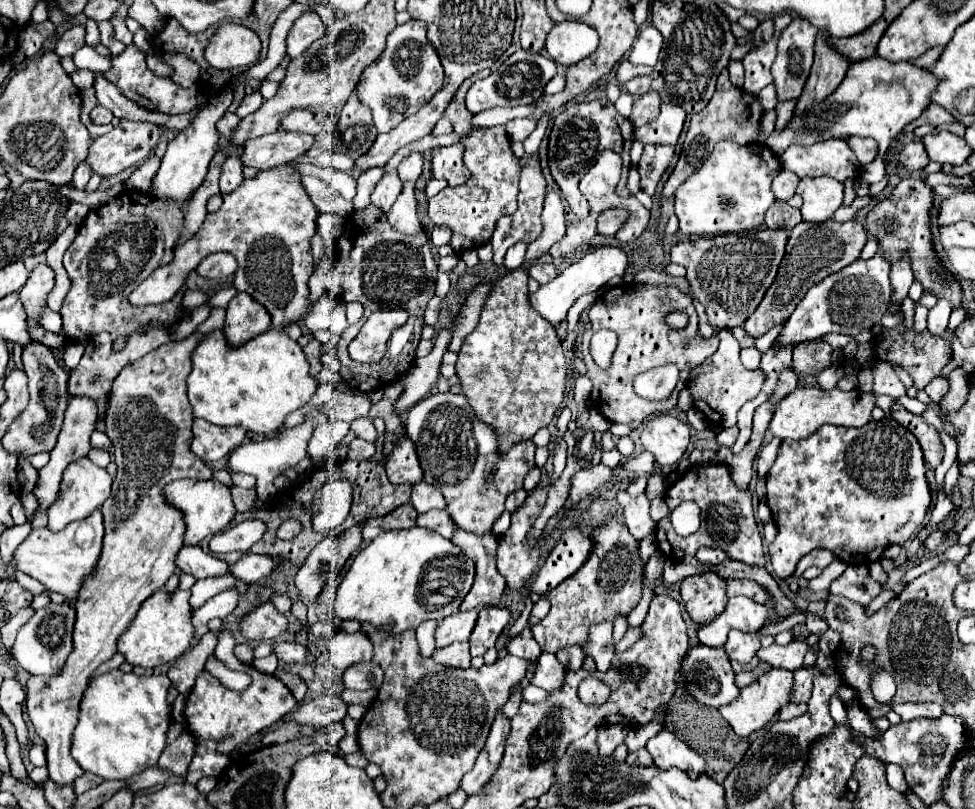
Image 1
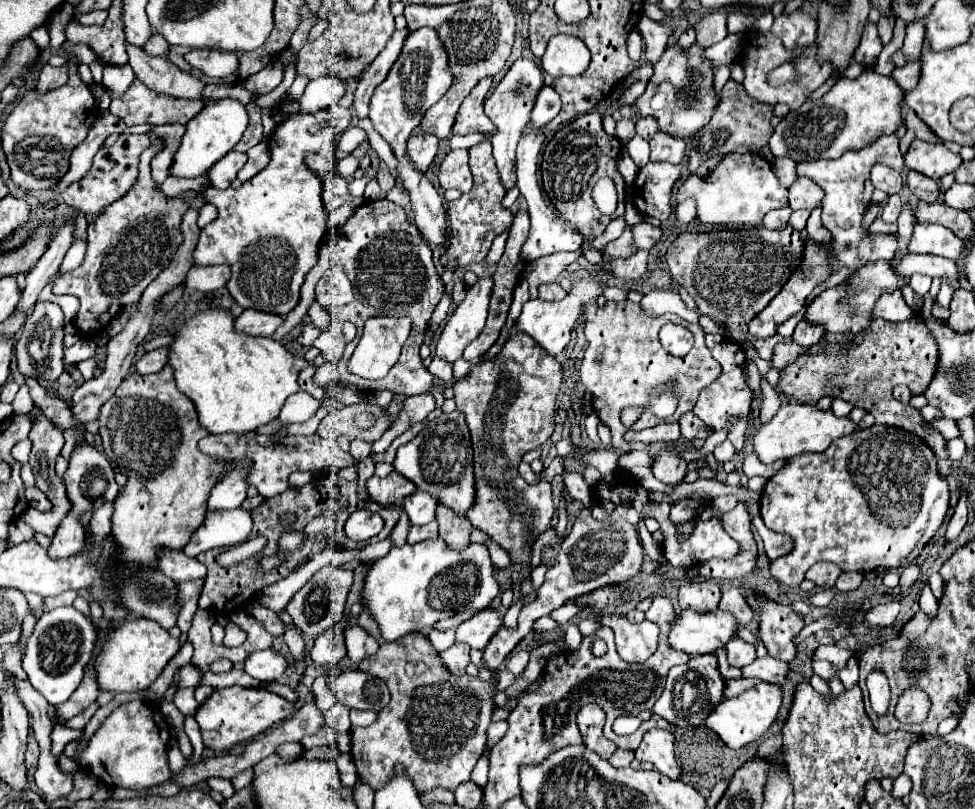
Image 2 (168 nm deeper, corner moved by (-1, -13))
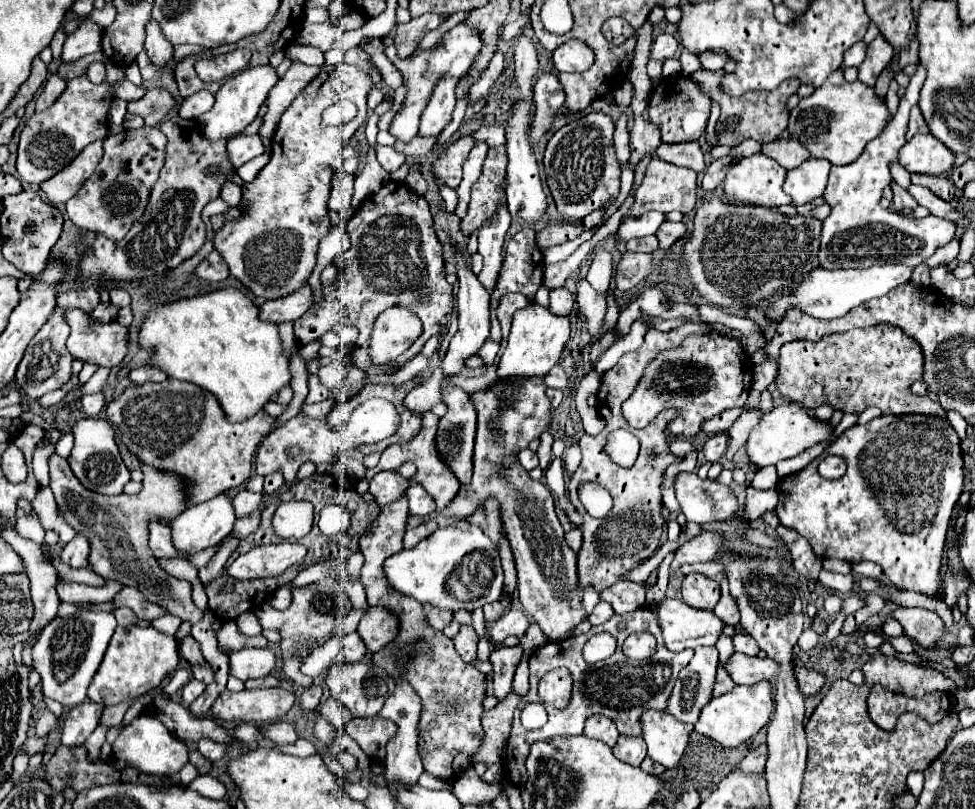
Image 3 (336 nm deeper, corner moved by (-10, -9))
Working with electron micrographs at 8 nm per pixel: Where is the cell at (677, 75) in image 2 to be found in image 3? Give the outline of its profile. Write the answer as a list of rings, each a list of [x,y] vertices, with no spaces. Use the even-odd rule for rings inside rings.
[[[683,75],[667,77],[653,87],[653,95],[649,101],[649,121],[661,129],[663,143],[697,141],[705,133],[709,111],[711,111],[709,97],[705,97],[699,85],[695,85],[689,77],[683,77]]]

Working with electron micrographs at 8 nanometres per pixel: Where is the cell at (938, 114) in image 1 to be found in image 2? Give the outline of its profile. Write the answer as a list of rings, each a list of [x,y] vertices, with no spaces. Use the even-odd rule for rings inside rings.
[[[912,109],[906,111],[904,119],[906,119],[906,135],[900,139],[900,149],[902,149],[902,153],[908,151],[908,147],[912,145],[914,139],[922,139],[922,141],[928,141],[928,143],[938,141],[938,137],[934,137],[934,131],[930,131],[928,125],[926,125]]]

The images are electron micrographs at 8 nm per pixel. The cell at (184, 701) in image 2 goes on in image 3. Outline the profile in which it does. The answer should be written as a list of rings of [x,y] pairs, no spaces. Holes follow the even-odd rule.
[[[191,677],[189,679],[189,683],[181,689],[181,693],[183,693],[183,699],[197,699],[201,693],[205,691],[205,683],[201,683],[201,681],[197,681],[195,677]]]

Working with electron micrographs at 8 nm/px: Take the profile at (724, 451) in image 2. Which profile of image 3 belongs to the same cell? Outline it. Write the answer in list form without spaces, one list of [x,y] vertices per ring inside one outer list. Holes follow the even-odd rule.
[[[719,433],[719,435],[709,437],[709,439],[705,441],[705,445],[703,445],[705,461],[709,461],[709,463],[719,461],[719,459],[725,455],[725,449],[727,449],[727,435],[725,435],[725,433]]]

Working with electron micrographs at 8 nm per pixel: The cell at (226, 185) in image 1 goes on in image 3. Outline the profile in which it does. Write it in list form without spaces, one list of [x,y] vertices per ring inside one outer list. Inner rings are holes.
[[[239,133],[239,137],[231,137],[231,141],[227,143],[227,151],[229,151],[231,163],[235,167],[241,167],[243,163],[261,155],[265,149],[263,149],[263,143],[261,143],[259,135]]]

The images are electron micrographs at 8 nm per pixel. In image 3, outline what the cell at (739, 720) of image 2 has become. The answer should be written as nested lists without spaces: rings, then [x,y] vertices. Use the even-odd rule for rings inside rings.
[[[761,681],[755,685],[735,685],[735,689],[731,689],[729,693],[725,693],[721,697],[711,699],[701,709],[701,715],[699,715],[697,723],[693,725],[693,731],[717,741],[719,745],[723,745],[727,749],[739,747],[743,741],[757,735],[757,731],[767,725],[767,721],[773,713],[773,707],[775,707],[775,701],[771,695],[769,681]]]

